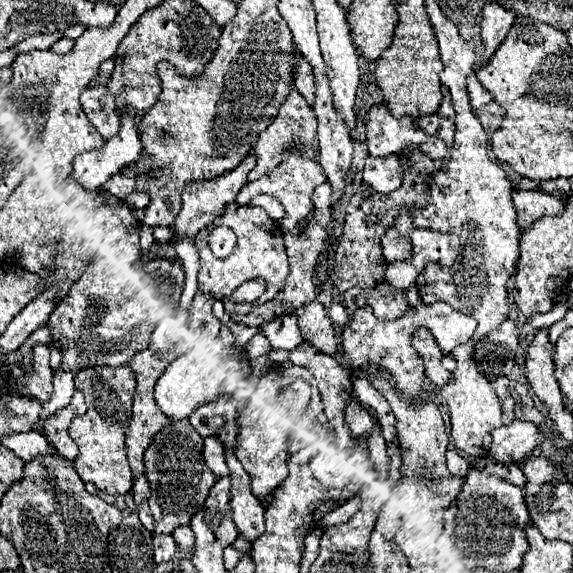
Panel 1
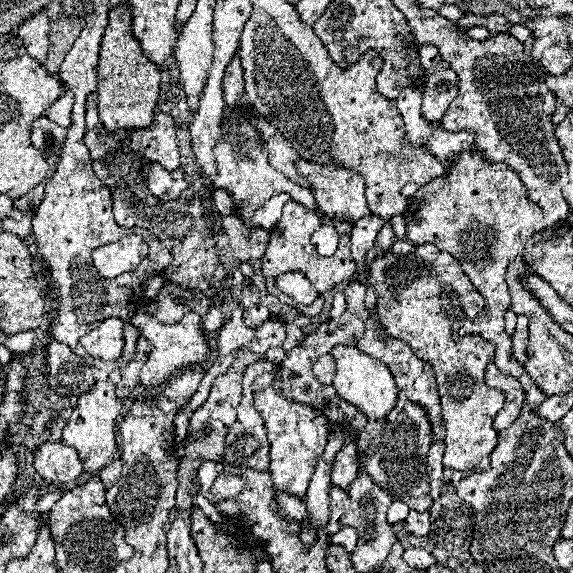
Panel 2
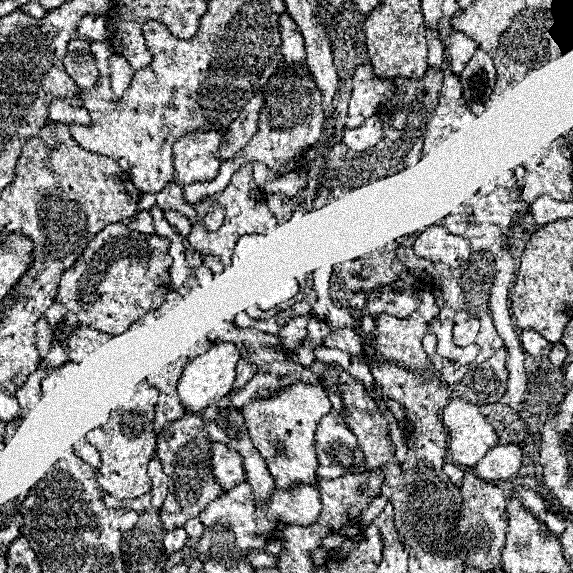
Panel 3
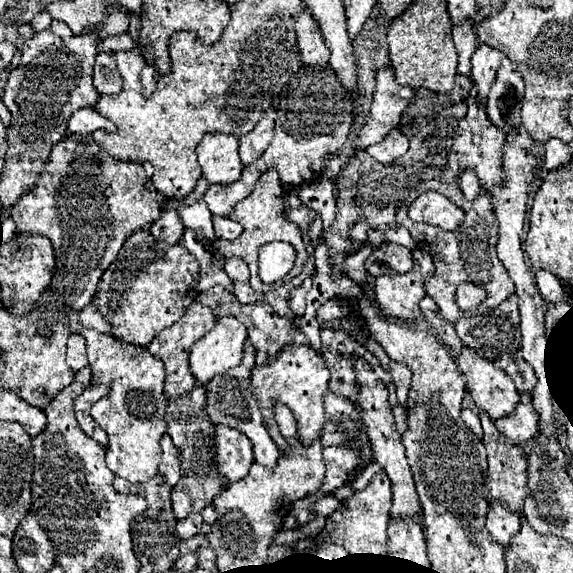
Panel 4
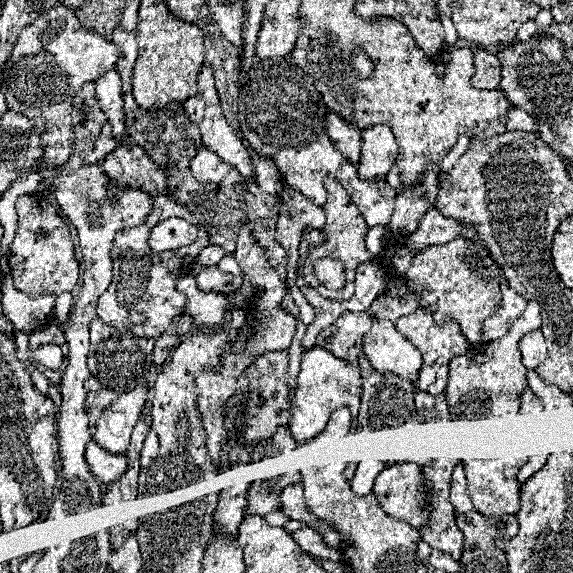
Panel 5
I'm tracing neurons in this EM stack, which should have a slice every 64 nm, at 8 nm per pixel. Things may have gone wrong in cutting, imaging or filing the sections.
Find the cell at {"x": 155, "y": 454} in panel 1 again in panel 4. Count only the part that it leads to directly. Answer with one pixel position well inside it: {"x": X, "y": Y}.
{"x": 192, "y": 434}

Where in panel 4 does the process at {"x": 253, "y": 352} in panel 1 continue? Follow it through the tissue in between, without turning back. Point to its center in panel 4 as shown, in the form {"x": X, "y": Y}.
{"x": 296, "y": 301}

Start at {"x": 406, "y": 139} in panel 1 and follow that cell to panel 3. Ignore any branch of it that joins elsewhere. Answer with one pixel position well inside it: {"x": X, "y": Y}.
{"x": 369, "y": 92}

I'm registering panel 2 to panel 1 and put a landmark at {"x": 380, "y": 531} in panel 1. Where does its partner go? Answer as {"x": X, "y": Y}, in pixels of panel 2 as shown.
{"x": 185, "y": 551}

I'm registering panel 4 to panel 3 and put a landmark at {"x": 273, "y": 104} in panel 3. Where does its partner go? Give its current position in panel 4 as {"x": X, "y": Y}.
{"x": 297, "y": 111}

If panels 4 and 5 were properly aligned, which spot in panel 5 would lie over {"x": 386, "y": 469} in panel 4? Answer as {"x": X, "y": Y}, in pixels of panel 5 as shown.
{"x": 239, "y": 508}

